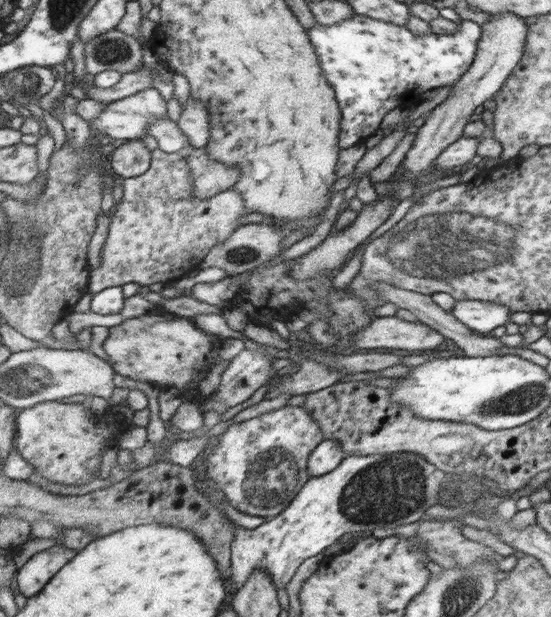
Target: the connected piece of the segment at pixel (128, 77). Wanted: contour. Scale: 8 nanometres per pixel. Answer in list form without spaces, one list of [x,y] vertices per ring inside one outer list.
[[[145,67],[136,72],[124,74],[115,87],[105,89],[94,84],[89,88],[87,87],[86,97],[87,99],[93,99],[93,101],[111,104],[131,97],[140,91],[145,91],[150,87],[153,87],[153,71]]]

